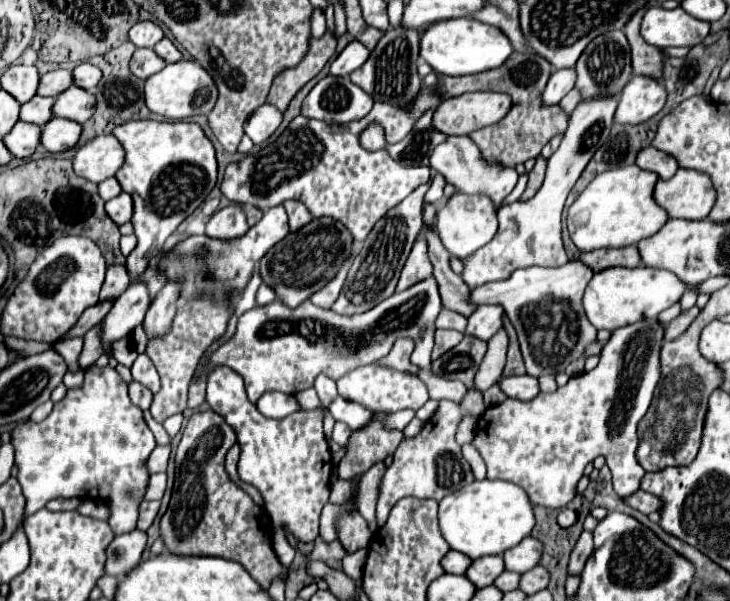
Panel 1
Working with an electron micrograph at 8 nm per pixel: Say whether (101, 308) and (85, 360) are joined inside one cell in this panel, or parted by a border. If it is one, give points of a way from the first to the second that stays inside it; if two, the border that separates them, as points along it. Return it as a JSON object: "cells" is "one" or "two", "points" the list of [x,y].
{"cells":"two","points":[[84,337],[89,330],[92,330],[96,325],[101,324]]}

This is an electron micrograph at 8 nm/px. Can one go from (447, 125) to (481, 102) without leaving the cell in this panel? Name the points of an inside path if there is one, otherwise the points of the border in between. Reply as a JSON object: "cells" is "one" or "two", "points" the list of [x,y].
{"cells":"one","points":[[462,111]]}

